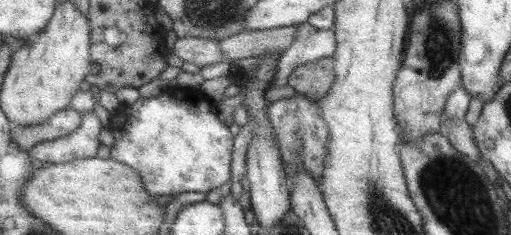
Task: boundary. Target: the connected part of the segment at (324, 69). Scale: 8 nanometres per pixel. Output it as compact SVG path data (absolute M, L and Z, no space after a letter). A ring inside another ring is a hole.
M333 57L311 60L310 63L299 65L289 75L287 84L311 100L321 100L335 83L333 67Z

